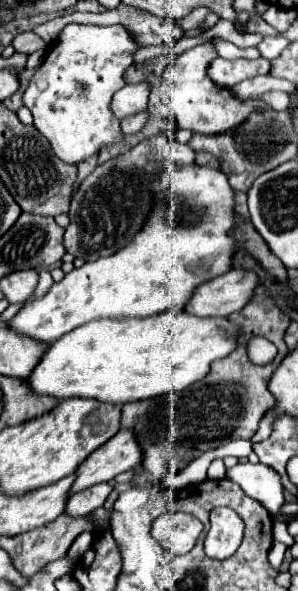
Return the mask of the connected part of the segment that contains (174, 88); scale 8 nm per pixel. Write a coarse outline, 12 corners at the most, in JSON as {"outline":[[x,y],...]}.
{"outline":[[184,51],[160,85],[180,129],[220,135],[256,109],[206,77],[216,51]]}

